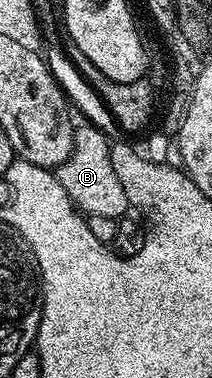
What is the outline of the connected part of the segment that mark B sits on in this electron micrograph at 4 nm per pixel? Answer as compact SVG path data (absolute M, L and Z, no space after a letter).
M86 122L81 124L81 127L79 125L73 131L74 148L71 156L57 167L57 178L76 209L81 213L110 216L118 220L127 215L130 203L122 182L118 179L118 174L110 161L110 140L97 127Z

